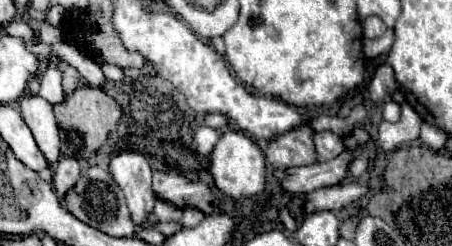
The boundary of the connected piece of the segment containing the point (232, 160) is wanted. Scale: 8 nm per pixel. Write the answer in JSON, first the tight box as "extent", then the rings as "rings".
{"extent":[209,131,265,201],"rings":[[[223,131],[219,141],[213,147],[211,153],[211,167],[209,167],[215,187],[227,195],[233,201],[245,201],[249,197],[255,197],[259,193],[263,193],[265,189],[265,155],[261,151],[261,147],[247,137],[243,131]]]}

